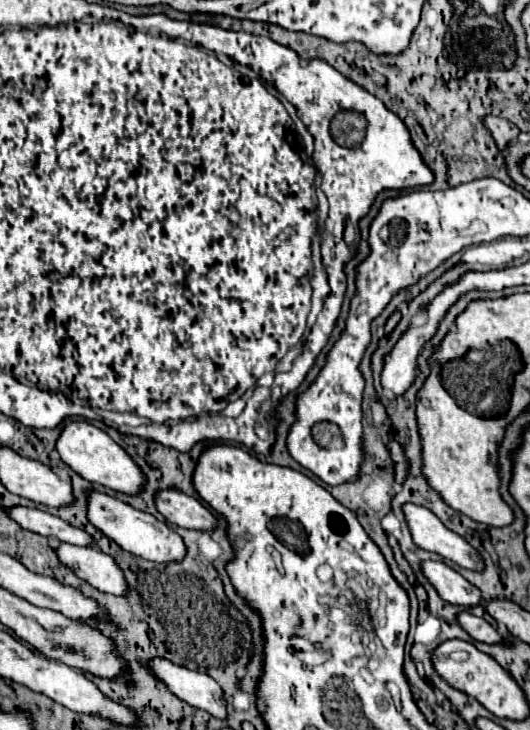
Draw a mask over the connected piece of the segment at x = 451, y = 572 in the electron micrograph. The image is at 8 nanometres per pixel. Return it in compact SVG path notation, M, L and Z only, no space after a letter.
M425 561L423 563L425 577L433 583L441 599L445 599L451 605L461 607L477 607L481 605L481 591L471 585L463 575L459 575L455 569L447 567L439 561Z

